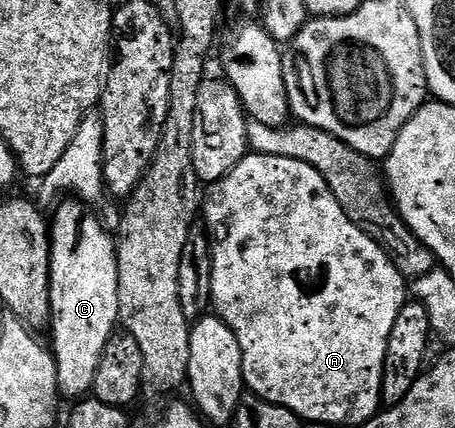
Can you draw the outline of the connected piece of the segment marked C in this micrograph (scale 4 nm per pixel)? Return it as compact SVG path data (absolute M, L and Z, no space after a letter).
M72 200L74 202L57 203L58 211L55 212L54 218L52 214L52 225L50 226L50 316L52 319L52 331L54 330L54 346L52 345L52 353L54 363L58 369L58 389L61 397L81 399L83 396L89 395L94 388L96 380L96 368L100 368L100 356L104 352L104 348L110 343L116 331L119 329L118 320L118 251L116 249L115 239L89 214L87 203L81 200Z

